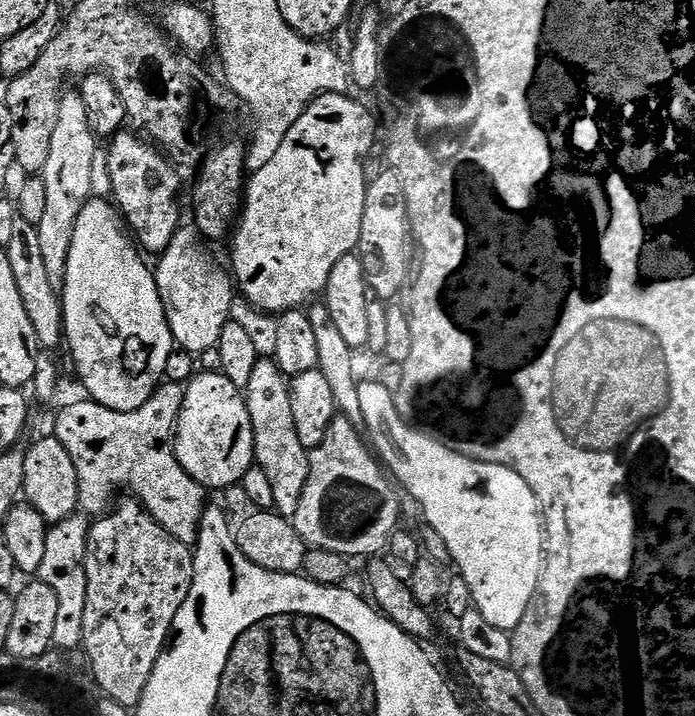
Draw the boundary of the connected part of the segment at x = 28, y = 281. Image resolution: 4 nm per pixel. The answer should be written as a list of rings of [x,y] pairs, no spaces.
[[[16,215],[13,223],[13,233],[10,242],[4,245],[7,258],[13,271],[14,282],[17,283],[18,294],[25,303],[26,314],[33,323],[34,332],[43,349],[53,350],[59,343],[63,343],[63,303],[59,295],[52,290],[46,275],[46,266],[43,261],[38,239],[38,229],[28,224],[20,215]]]

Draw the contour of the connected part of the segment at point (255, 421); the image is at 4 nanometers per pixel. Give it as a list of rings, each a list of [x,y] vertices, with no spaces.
[[[272,358],[257,359],[254,374],[246,389],[250,426],[254,430],[255,463],[266,472],[270,487],[274,490],[274,509],[281,516],[292,517],[302,502],[302,490],[308,477],[309,449],[298,442],[298,432],[294,430],[294,416],[290,414],[288,398],[289,381],[280,372]]]

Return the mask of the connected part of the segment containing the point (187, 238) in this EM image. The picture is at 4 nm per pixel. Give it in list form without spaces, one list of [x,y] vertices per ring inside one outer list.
[[[181,226],[176,229],[174,238],[166,250],[159,253],[157,264],[154,264],[154,275],[158,294],[162,298],[164,313],[170,326],[173,345],[189,354],[199,354],[216,347],[222,338],[222,330],[230,323],[231,306],[234,301],[234,284],[229,273],[216,265],[214,257],[208,253],[209,245],[198,235],[195,227]]]

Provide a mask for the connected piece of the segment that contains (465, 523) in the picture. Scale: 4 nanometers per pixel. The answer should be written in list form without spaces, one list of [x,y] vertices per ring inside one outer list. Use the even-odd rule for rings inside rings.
[[[363,379],[358,382],[359,403],[371,447],[378,453],[387,471],[393,477],[396,475],[401,486],[416,499],[425,522],[440,535],[445,550],[456,563],[455,571],[470,590],[474,607],[491,626],[510,634],[518,626],[518,622],[522,622],[530,602],[535,598],[536,587],[540,585],[540,571],[544,568],[546,528],[542,523],[541,501],[514,469],[466,458],[403,420],[396,409],[394,392],[379,380],[372,380]]]

